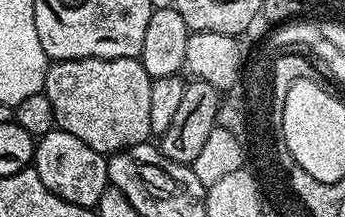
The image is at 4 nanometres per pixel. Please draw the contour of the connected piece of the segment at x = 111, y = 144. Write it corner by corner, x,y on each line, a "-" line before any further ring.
137,57
55,61
46,70
44,92
52,103
55,126
88,143
92,151
109,155
151,140
152,78

